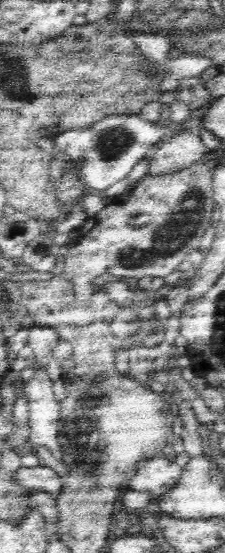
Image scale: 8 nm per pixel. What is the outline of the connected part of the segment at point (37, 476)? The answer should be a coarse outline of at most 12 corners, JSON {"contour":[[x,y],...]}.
{"contour":[[21,467],[16,484],[50,493],[58,499],[65,488],[51,467]]}

